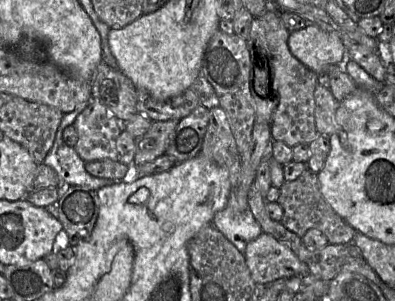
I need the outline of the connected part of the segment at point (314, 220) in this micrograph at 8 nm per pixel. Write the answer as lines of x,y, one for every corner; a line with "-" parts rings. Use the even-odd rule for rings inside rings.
306,169
297,179
285,181
279,188
277,203
283,208
280,223
299,237
310,230
322,232
329,244
347,245
353,242
357,231
347,224
328,204
320,190
318,174

